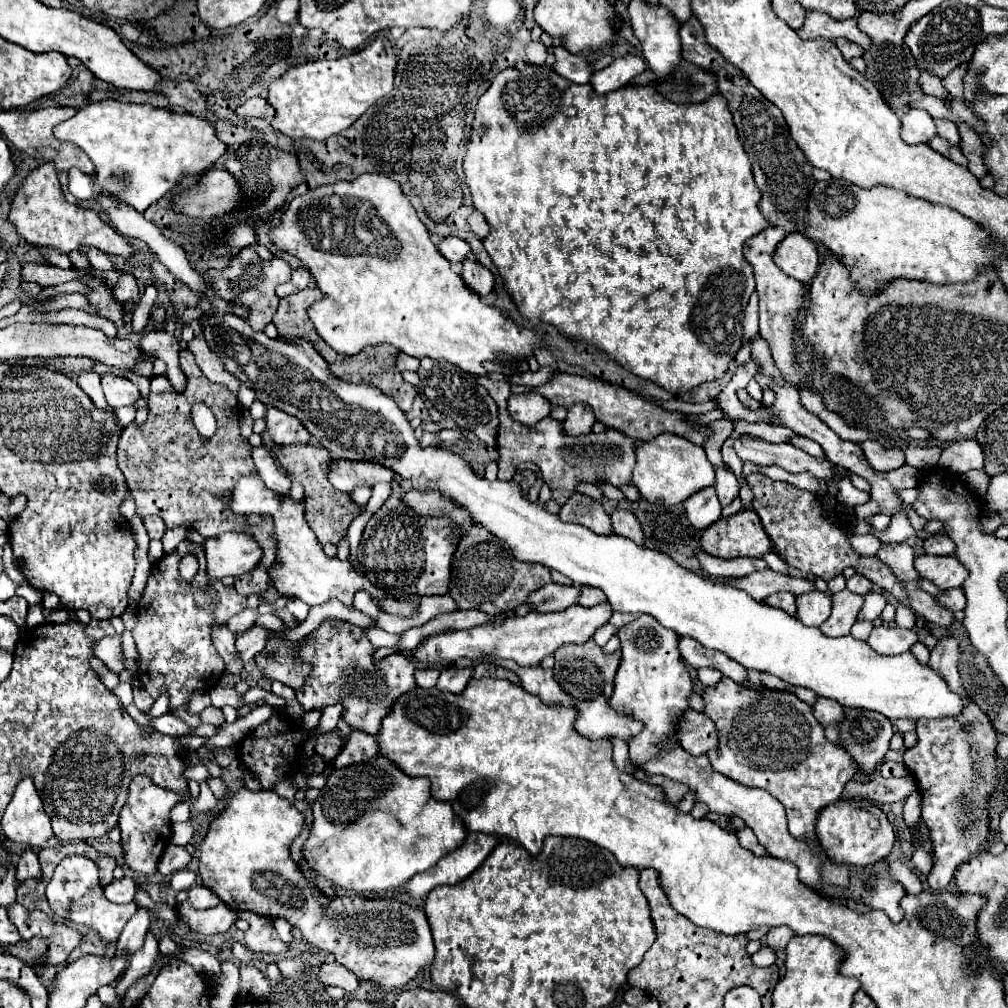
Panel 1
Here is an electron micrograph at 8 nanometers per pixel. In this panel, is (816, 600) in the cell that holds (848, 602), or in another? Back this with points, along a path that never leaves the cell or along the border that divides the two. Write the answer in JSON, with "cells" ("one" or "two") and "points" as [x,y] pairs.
{"cells":"two","points":[[820,628],[820,625],[822,625],[822,623],[824,623],[824,621],[826,621],[828,617],[830,617],[830,613],[832,612],[831,595]]}

